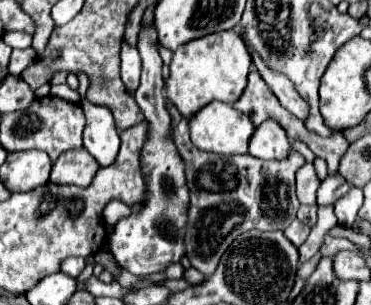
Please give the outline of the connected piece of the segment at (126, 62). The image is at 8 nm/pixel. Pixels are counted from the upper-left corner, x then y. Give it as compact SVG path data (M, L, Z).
M127 41L121 43L121 81L129 91L139 87L139 73L141 73L141 57L137 47L131 47Z

